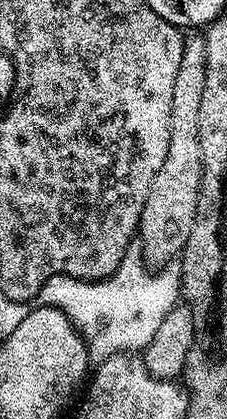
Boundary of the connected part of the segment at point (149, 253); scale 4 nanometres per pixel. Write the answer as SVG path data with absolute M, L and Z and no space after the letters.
M191 34L184 39L181 67L177 70L177 82L173 82L173 106L169 110L169 150L153 186L149 186L149 198L139 215L138 243L143 262L148 268L158 270L168 267L171 259L178 257L193 234L197 222L199 187L203 181L201 158L201 94L205 94L205 39Z

